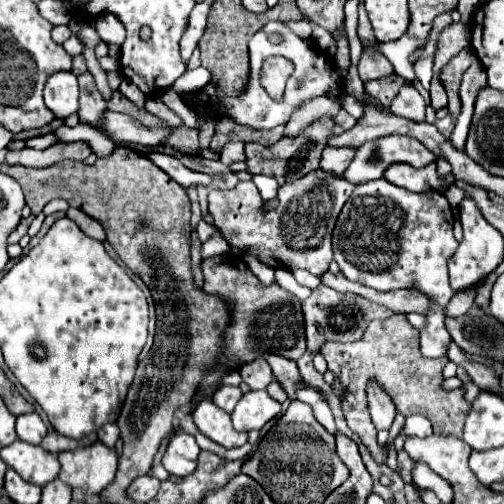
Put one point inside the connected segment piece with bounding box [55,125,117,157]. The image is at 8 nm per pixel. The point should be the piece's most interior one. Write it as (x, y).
(101, 145)

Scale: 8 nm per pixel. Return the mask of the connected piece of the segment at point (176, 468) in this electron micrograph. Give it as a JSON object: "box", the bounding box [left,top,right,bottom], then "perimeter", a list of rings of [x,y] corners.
{"box":[163,431,199,477],"perimeter":[[[179,431],[171,437],[167,451],[163,455],[163,467],[177,477],[191,475],[197,469],[197,457],[199,457],[199,445],[195,443],[195,437]]]}

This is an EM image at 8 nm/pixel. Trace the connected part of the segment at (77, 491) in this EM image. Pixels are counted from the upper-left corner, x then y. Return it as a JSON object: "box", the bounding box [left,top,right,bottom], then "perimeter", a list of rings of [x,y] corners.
{"box":[59,441,117,501],"perimeter":[[[95,441],[91,447],[61,451],[59,479],[73,487],[73,501],[89,501],[109,485],[117,473],[117,453]]]}

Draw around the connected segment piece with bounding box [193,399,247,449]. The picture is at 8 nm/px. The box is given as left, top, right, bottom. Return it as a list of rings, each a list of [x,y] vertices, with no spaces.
[[[203,399],[193,411],[193,421],[197,429],[225,449],[241,447],[247,443],[247,433],[239,433],[231,425],[231,417],[219,409],[211,399]]]

